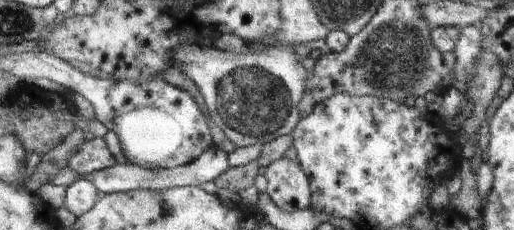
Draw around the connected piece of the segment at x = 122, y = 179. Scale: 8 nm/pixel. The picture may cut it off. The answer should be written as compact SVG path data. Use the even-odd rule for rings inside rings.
M212 145L200 158L190 161L190 163L170 168L170 169L158 169L151 170L150 168L140 167L134 164L114 164L111 168L103 169L100 171L95 171L90 175L78 176L75 171L68 167L60 170L49 183L55 186L69 186L74 180L80 177L84 177L90 180L100 192L103 194L113 194L113 193L124 193L134 190L156 190L156 189L170 189L182 186L194 186L200 187L202 183L208 183L208 181L213 181L219 175L222 175L228 168L228 153L222 151L216 145Z

